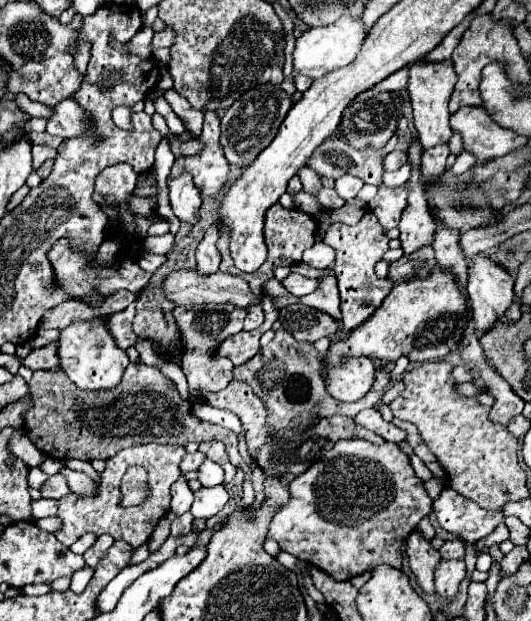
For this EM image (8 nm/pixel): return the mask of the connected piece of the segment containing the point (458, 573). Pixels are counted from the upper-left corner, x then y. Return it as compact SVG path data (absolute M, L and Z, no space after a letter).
M440 560L436 564L436 572L434 572L434 586L436 592L446 598L452 600L458 592L460 582L466 576L466 568L462 560Z

